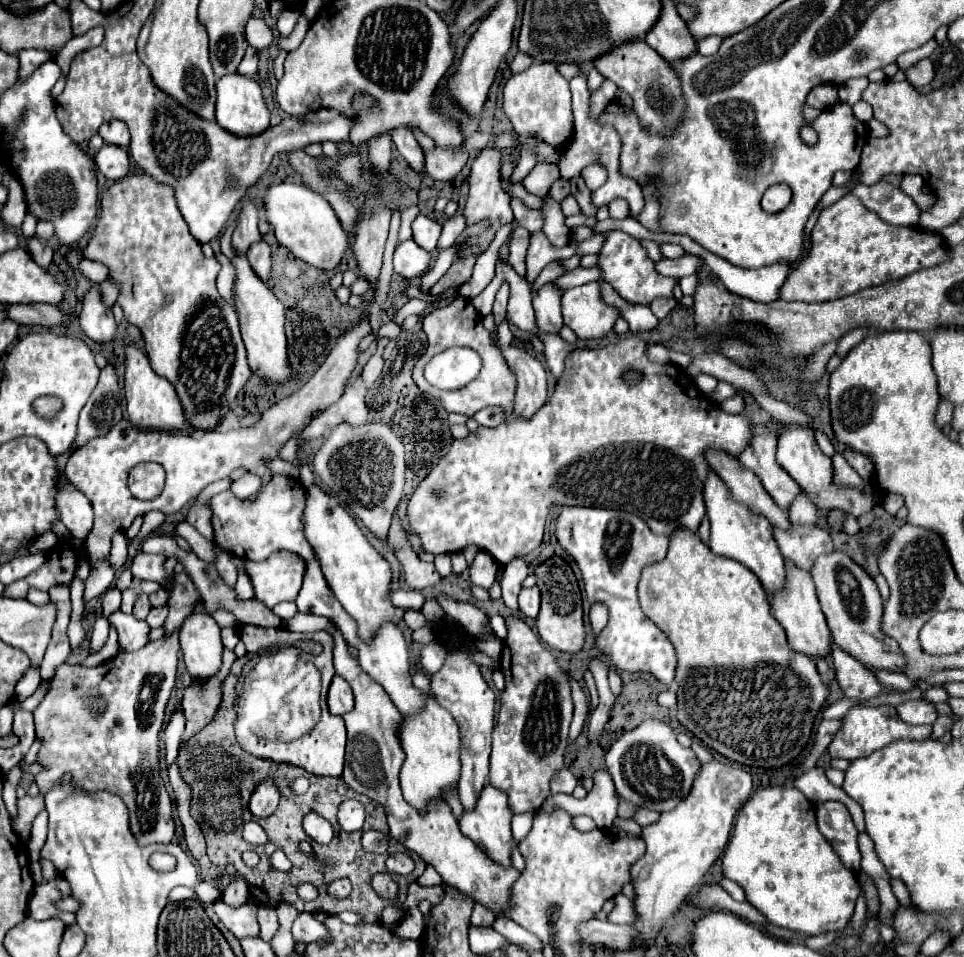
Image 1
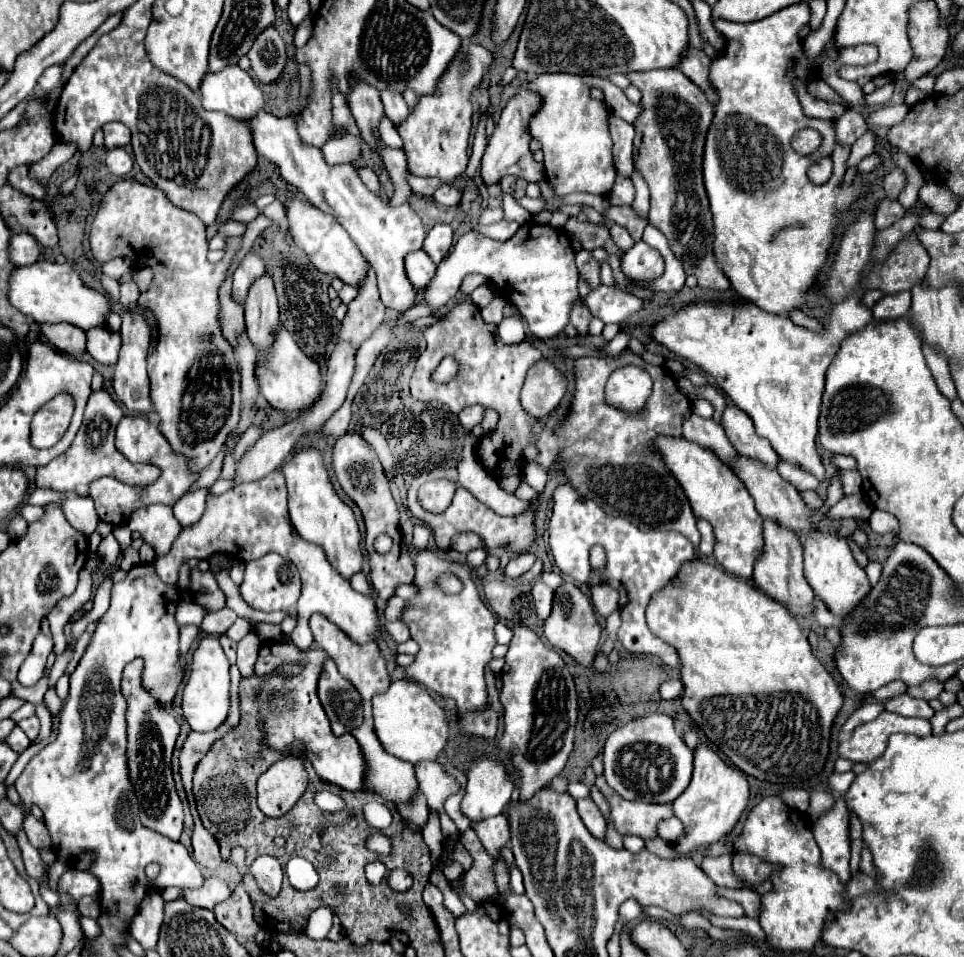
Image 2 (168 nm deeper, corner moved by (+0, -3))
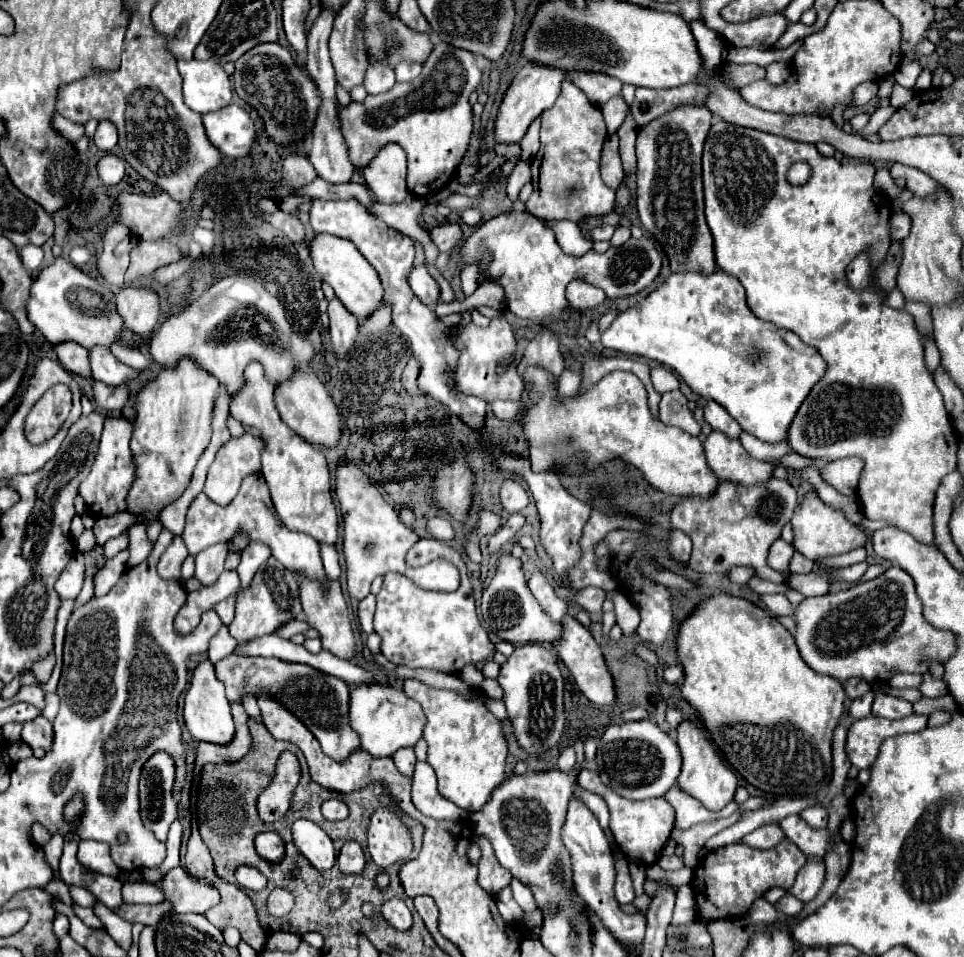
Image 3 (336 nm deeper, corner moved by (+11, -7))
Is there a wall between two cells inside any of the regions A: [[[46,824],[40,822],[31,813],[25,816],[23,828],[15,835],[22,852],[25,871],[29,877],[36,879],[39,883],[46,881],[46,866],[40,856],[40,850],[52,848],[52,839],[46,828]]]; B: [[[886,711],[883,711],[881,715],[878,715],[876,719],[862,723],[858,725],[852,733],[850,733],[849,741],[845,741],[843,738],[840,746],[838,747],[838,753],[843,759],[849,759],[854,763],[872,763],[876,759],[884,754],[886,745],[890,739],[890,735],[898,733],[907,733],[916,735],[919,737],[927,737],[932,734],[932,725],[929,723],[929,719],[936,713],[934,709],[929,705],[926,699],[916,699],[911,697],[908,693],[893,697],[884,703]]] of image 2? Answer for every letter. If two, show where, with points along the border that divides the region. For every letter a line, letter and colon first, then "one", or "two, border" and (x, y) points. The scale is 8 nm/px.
A: two, border (23, 827), (27, 839), (39, 850)
B: two, border (886, 710), (897, 712), (907, 717), (919, 717), (928, 720)

